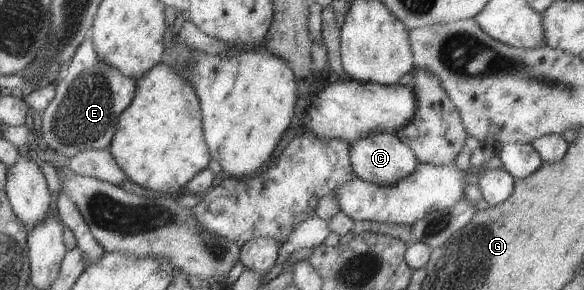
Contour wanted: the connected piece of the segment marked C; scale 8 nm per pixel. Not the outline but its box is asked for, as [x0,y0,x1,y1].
[350,133,418,186]

